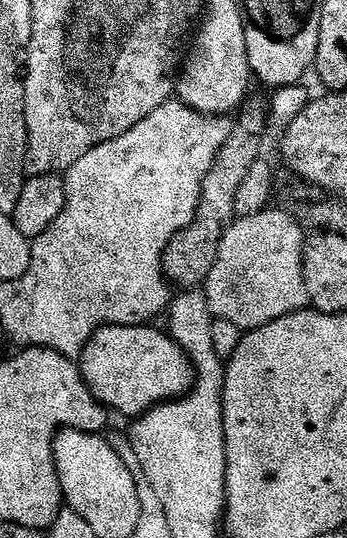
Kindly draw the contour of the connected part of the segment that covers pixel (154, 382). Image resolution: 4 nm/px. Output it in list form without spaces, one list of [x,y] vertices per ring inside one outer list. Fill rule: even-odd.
[[[155,325],[101,327],[88,341],[81,356],[83,380],[87,382],[87,388],[95,395],[96,401],[114,414],[116,411],[119,415],[131,415],[130,417],[145,415],[161,403],[170,403],[172,399],[182,399],[196,385],[197,372],[193,360],[166,330],[158,331],[157,328],[158,326]]]

